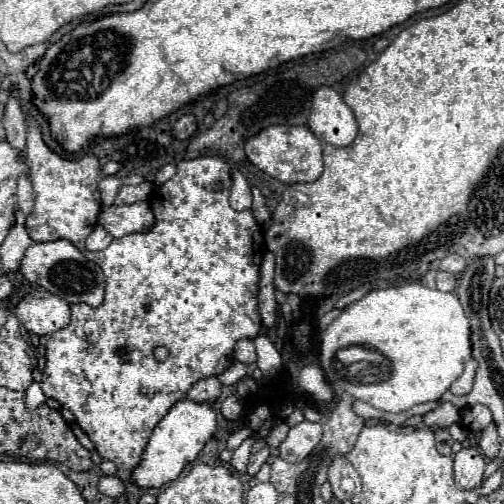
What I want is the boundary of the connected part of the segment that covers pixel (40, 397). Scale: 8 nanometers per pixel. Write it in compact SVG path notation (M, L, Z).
M32 383L32 385L26 389L24 401L26 401L26 407L28 407L28 409L36 409L36 407L40 407L40 405L46 401L46 395L42 393L42 389L40 389L38 383Z

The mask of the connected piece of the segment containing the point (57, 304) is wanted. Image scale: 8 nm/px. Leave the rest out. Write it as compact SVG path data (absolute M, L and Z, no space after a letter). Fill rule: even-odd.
M30 291L14 309L18 321L36 335L52 335L70 321L70 307L64 299L44 291Z

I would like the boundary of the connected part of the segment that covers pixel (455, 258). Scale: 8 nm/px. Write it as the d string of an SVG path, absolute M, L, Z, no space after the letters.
M448 255L442 261L438 261L440 271L448 271L448 273L454 273L454 275L462 273L464 267L466 267L466 259L462 259L460 255Z

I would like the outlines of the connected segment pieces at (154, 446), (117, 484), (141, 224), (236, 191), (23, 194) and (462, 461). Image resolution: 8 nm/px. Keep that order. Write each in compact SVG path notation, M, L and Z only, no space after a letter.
M190 399L178 401L152 431L150 441L148 441L146 449L142 451L140 463L134 467L130 481L136 487L158 489L158 487L178 479L180 473L186 469L186 465L198 457L198 453L202 451L206 441L210 441L214 431L216 431L216 413L212 411L212 407L208 403L194 403Z
M102 475L100 481L98 481L98 491L102 495L120 495L124 491L124 483L118 477Z
M132 203L132 205L112 205L100 211L98 221L106 227L112 237L124 237L136 231L148 231L154 225L154 215L148 203Z
M232 169L232 189L230 189L230 207L236 211L244 211L252 207L252 191L246 181L246 177L238 171Z
M20 175L20 177L18 177L16 197L18 197L18 207L20 207L22 211L26 211L26 209L32 211L32 205L34 205L34 201L32 201L32 183L28 181L26 175Z
M460 449L454 455L454 481L458 489L476 489L482 483L482 473L484 473L484 457L474 449Z

